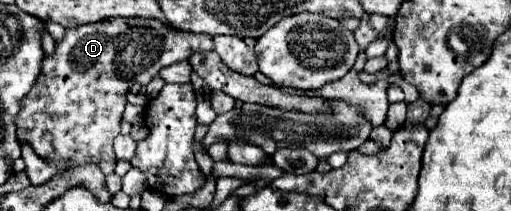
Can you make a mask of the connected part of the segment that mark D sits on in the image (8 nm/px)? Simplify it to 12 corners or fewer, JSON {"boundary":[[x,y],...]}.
{"boundary":[[123,17],[67,29],[17,115],[59,169],[115,169],[131,81],[211,35]]}

